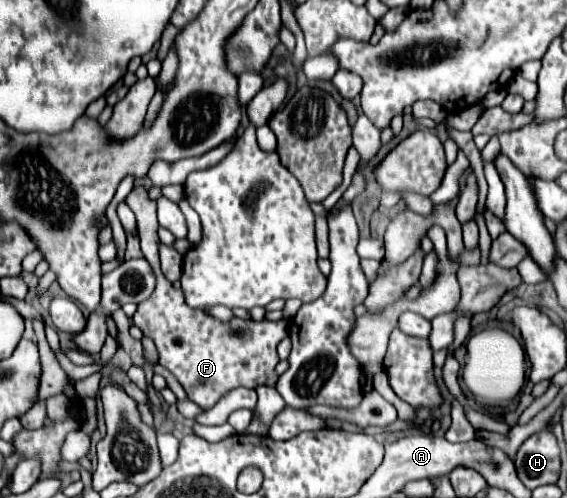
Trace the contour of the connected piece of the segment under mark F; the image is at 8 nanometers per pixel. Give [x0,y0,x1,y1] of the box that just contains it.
[125,187,287,409]

